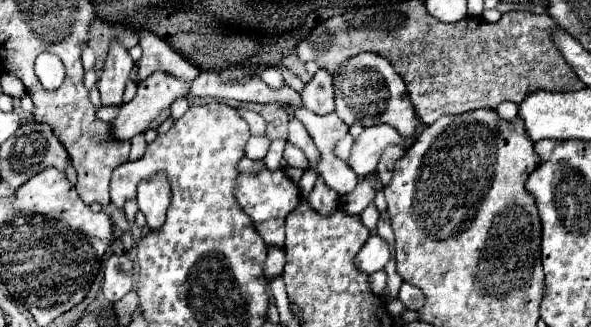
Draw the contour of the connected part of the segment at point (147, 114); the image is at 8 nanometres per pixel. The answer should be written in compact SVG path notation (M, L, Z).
M157 72L145 78L139 88L137 96L121 106L121 112L113 126L113 136L129 140L137 132L149 128L149 122L161 114L175 98L189 94L191 82L181 82L181 78L173 78L173 74Z

